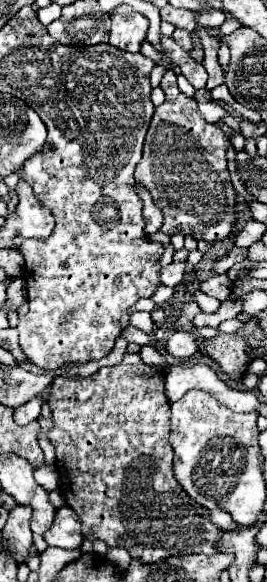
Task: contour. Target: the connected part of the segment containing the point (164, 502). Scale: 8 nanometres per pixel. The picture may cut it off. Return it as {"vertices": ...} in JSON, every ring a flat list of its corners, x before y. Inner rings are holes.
{"vertices":[[125,353,123,361,115,367,103,367,99,369,95,375,87,377,87,379,65,379,65,377,55,377,51,383,51,393,47,399,47,405,51,407,51,415,53,415,53,429,47,433,49,441,55,447,55,467,61,475,61,483,59,483,59,491,65,497,67,505,81,517,81,533,93,541,93,539,101,539,107,543,107,547,123,547,131,553,131,557,141,559,143,563,155,563,159,559,171,557,171,555,187,555,187,553,217,553,219,549,215,547,215,541,221,535,221,529,215,527,209,521,207,509,197,505,177,483,177,479,173,477,173,451,169,445,169,401,165,397,165,387,163,387,163,371,151,365,145,365,141,361,139,355,131,355]]}

